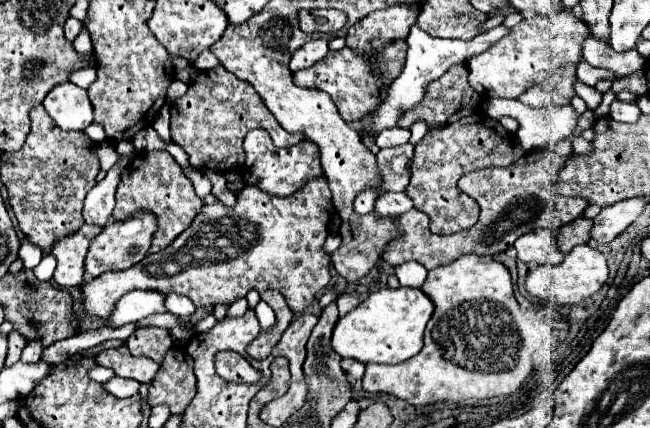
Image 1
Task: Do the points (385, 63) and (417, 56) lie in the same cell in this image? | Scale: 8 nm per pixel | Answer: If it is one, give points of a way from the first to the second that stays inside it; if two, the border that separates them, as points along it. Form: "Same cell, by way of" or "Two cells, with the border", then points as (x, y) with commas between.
Two cells, with the border (358, 124), (366, 115), (369, 115), (381, 105), (383, 96), (392, 84), (392, 81), (395, 81), (402, 74), (409, 49), (405, 38)

